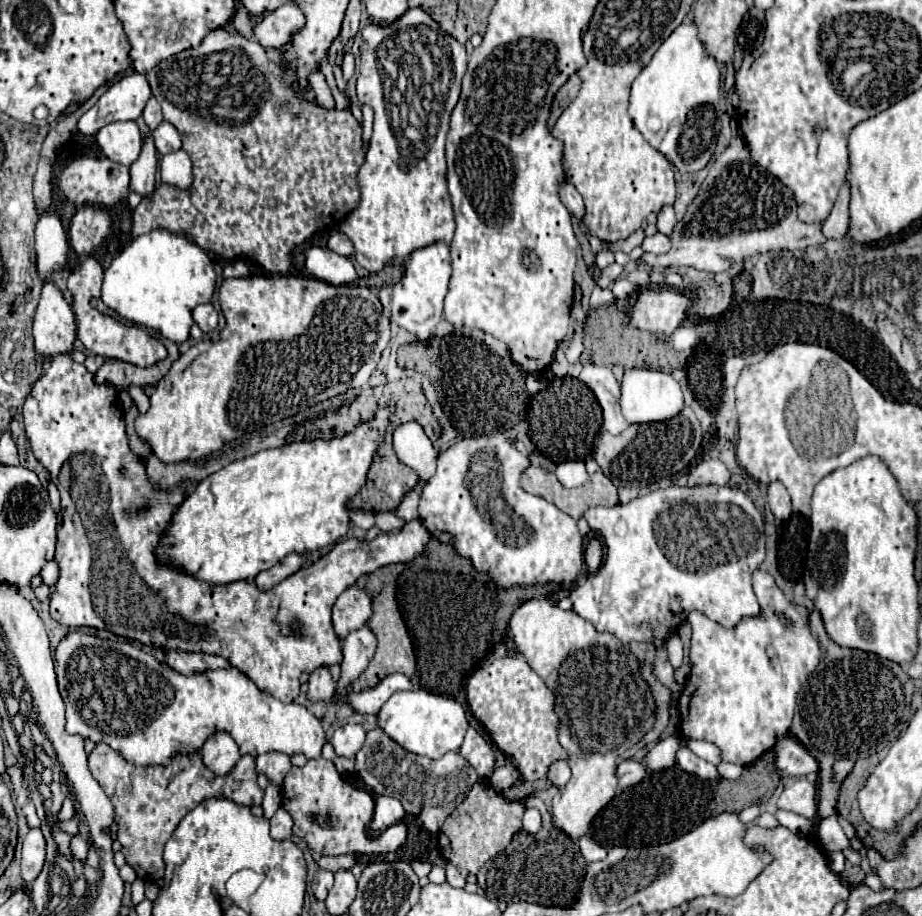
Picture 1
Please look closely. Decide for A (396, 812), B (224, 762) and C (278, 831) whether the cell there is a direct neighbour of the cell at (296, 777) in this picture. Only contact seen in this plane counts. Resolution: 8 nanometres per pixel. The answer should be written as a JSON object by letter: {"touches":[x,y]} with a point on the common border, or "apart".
{"A":{"touches":[372,820]},"B":"apart","C":{"touches":[290,816]}}

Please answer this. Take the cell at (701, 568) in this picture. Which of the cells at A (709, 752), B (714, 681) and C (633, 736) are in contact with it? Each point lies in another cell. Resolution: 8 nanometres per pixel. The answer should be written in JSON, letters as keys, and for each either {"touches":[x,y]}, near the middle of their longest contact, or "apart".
{"A":"apart","B":{"touches":[741,618]},"C":{"touches":[598,629]}}

